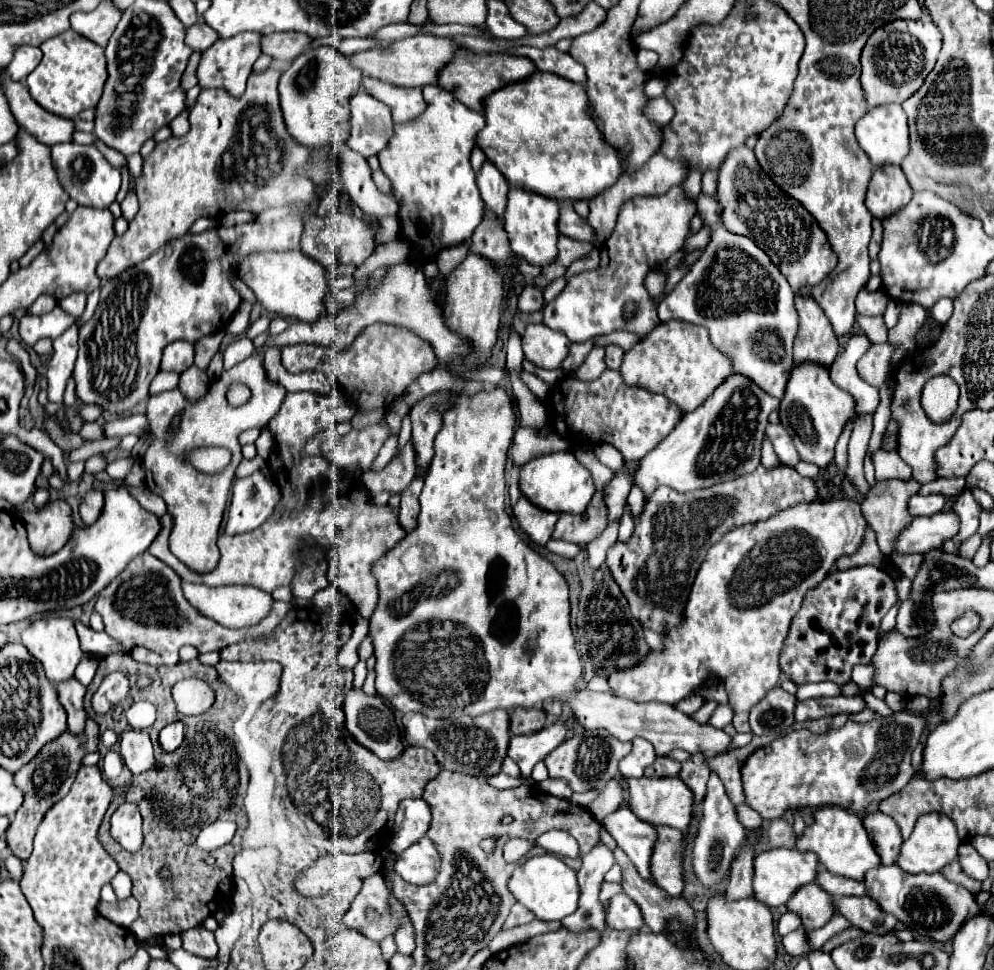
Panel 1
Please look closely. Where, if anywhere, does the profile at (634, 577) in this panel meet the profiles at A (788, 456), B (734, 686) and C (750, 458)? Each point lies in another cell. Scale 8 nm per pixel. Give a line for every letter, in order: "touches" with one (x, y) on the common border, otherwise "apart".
A: touches (786, 464)
B: touches (717, 542)
C: touches (701, 488)

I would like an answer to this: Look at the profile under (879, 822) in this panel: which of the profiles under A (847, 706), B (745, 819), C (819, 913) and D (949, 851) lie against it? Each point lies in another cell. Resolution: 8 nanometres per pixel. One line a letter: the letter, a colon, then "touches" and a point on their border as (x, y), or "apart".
A: apart
B: apart
C: apart
D: touches (899, 851)

